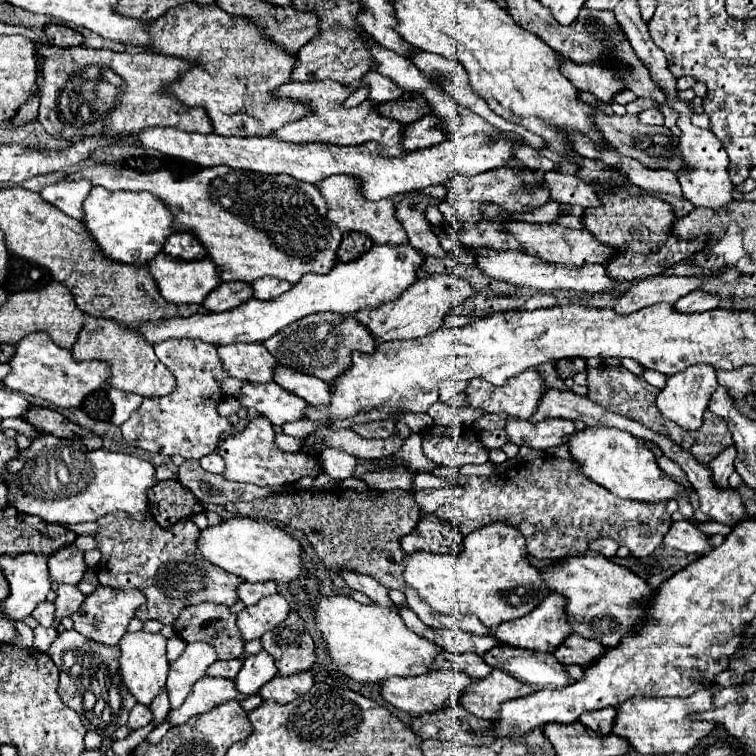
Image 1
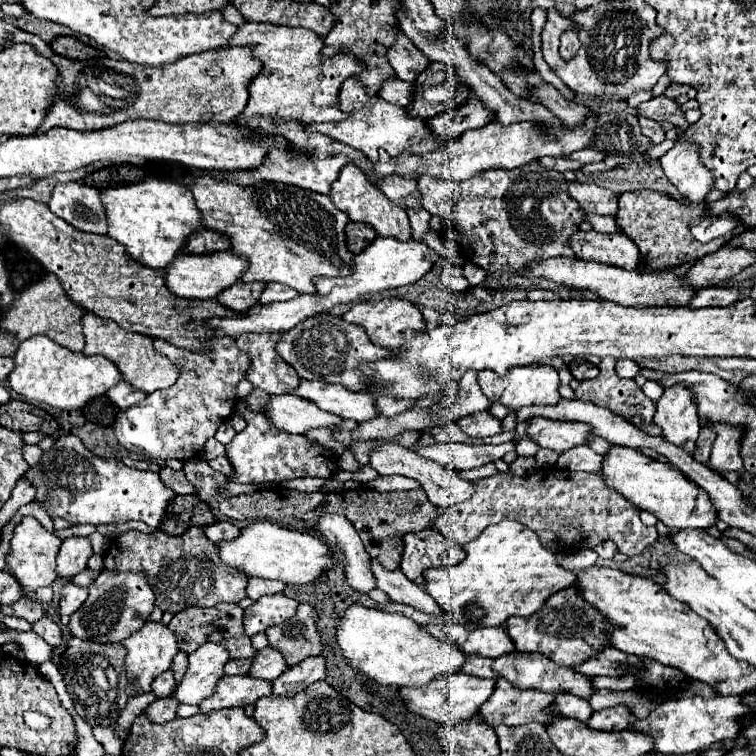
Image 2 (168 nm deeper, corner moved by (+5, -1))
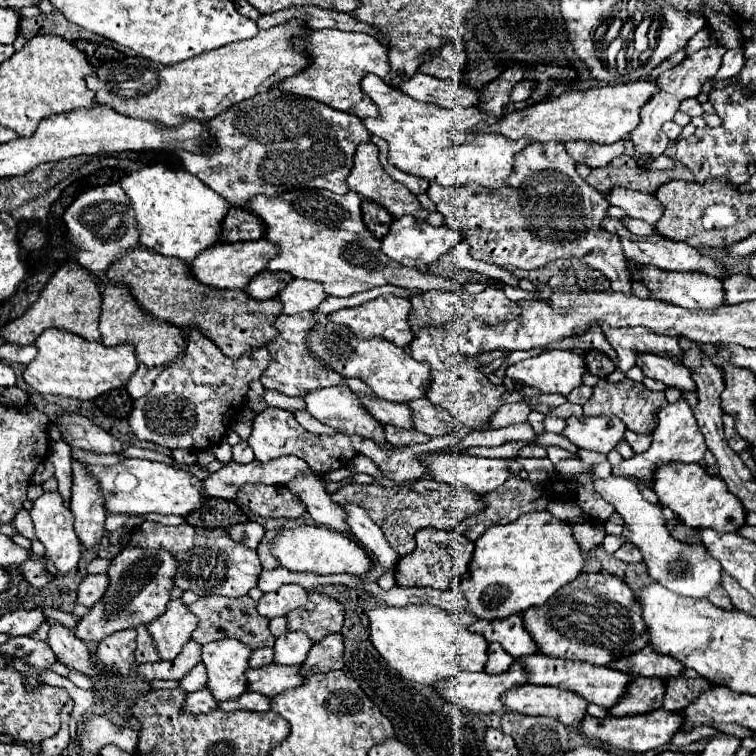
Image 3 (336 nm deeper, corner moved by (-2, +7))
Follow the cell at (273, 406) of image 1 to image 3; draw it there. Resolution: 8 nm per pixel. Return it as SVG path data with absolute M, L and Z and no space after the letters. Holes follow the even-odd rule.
M344 385L316 389L304 395L306 411L320 423L340 429L346 435L360 435L376 443L384 443L382 423L366 413L356 395Z

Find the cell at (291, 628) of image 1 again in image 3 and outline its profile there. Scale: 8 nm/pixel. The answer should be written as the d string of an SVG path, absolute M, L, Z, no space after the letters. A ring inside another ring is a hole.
M316 595L314 599L316 607L312 611L296 609L286 615L288 619L288 631L302 631L310 637L312 643L322 641L326 635L338 633L342 629L344 621L344 607L328 597L328 595Z

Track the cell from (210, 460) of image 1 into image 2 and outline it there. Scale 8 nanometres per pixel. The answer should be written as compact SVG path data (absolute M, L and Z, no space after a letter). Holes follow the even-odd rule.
M221 455L221 457L211 459L211 461L209 461L209 465L211 465L215 471L219 471L219 473L223 473L223 475L227 475L227 477L231 477L231 475L233 475L233 467L231 467L231 463L229 463L227 455Z

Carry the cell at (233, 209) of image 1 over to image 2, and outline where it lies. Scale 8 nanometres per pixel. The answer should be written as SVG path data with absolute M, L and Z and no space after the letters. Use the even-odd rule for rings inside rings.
M209 175L197 177L189 189L203 215L203 227L227 235L233 243L231 251L249 259L251 267L241 281L275 281L299 293L313 293L313 277L341 277L353 271L351 265L355 255L345 243L345 225L349 217L337 211L329 195L283 183L261 183L243 189Z

